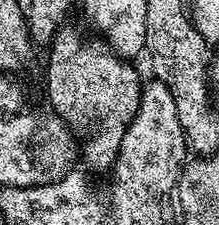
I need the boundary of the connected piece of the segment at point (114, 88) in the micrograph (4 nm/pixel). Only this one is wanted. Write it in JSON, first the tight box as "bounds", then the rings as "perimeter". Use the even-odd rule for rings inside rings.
{"bounds":[47,27,144,174],"perimeter":[[[60,27],[50,43],[47,57],[47,101],[54,114],[78,133],[87,137],[81,145],[81,161],[92,174],[115,168],[121,139],[137,115],[144,82],[130,60],[124,59],[106,41],[82,37],[75,29]]]}

